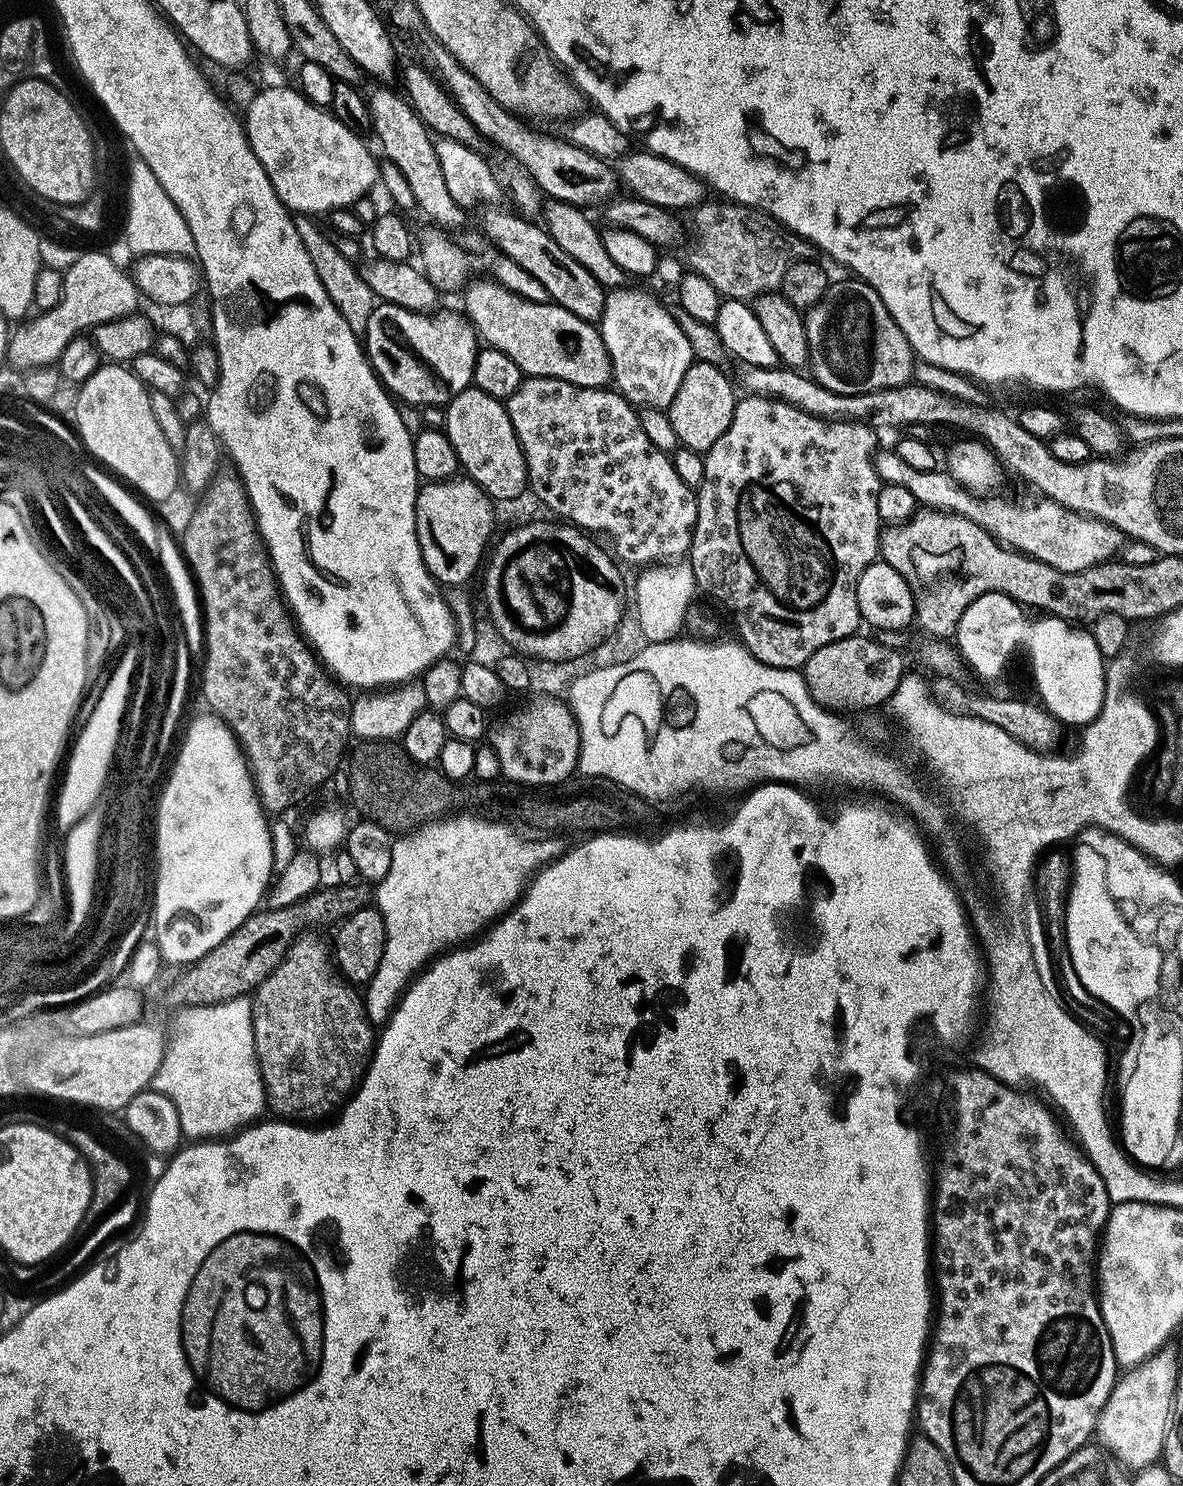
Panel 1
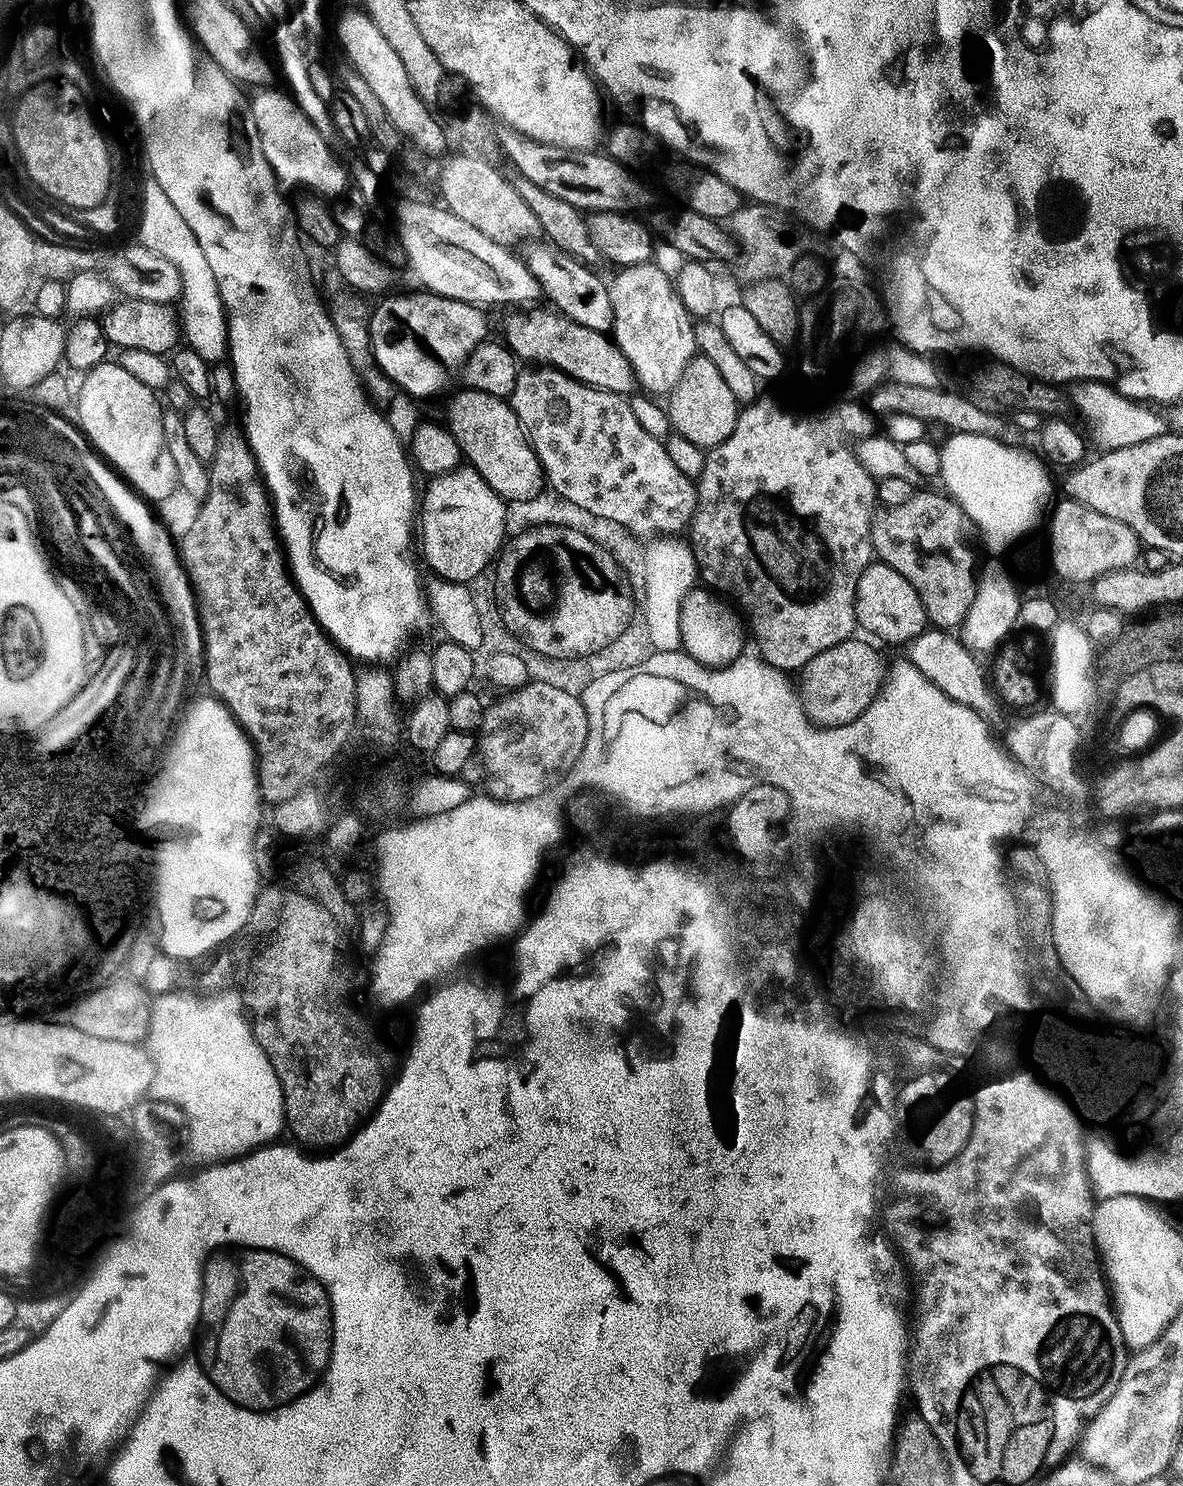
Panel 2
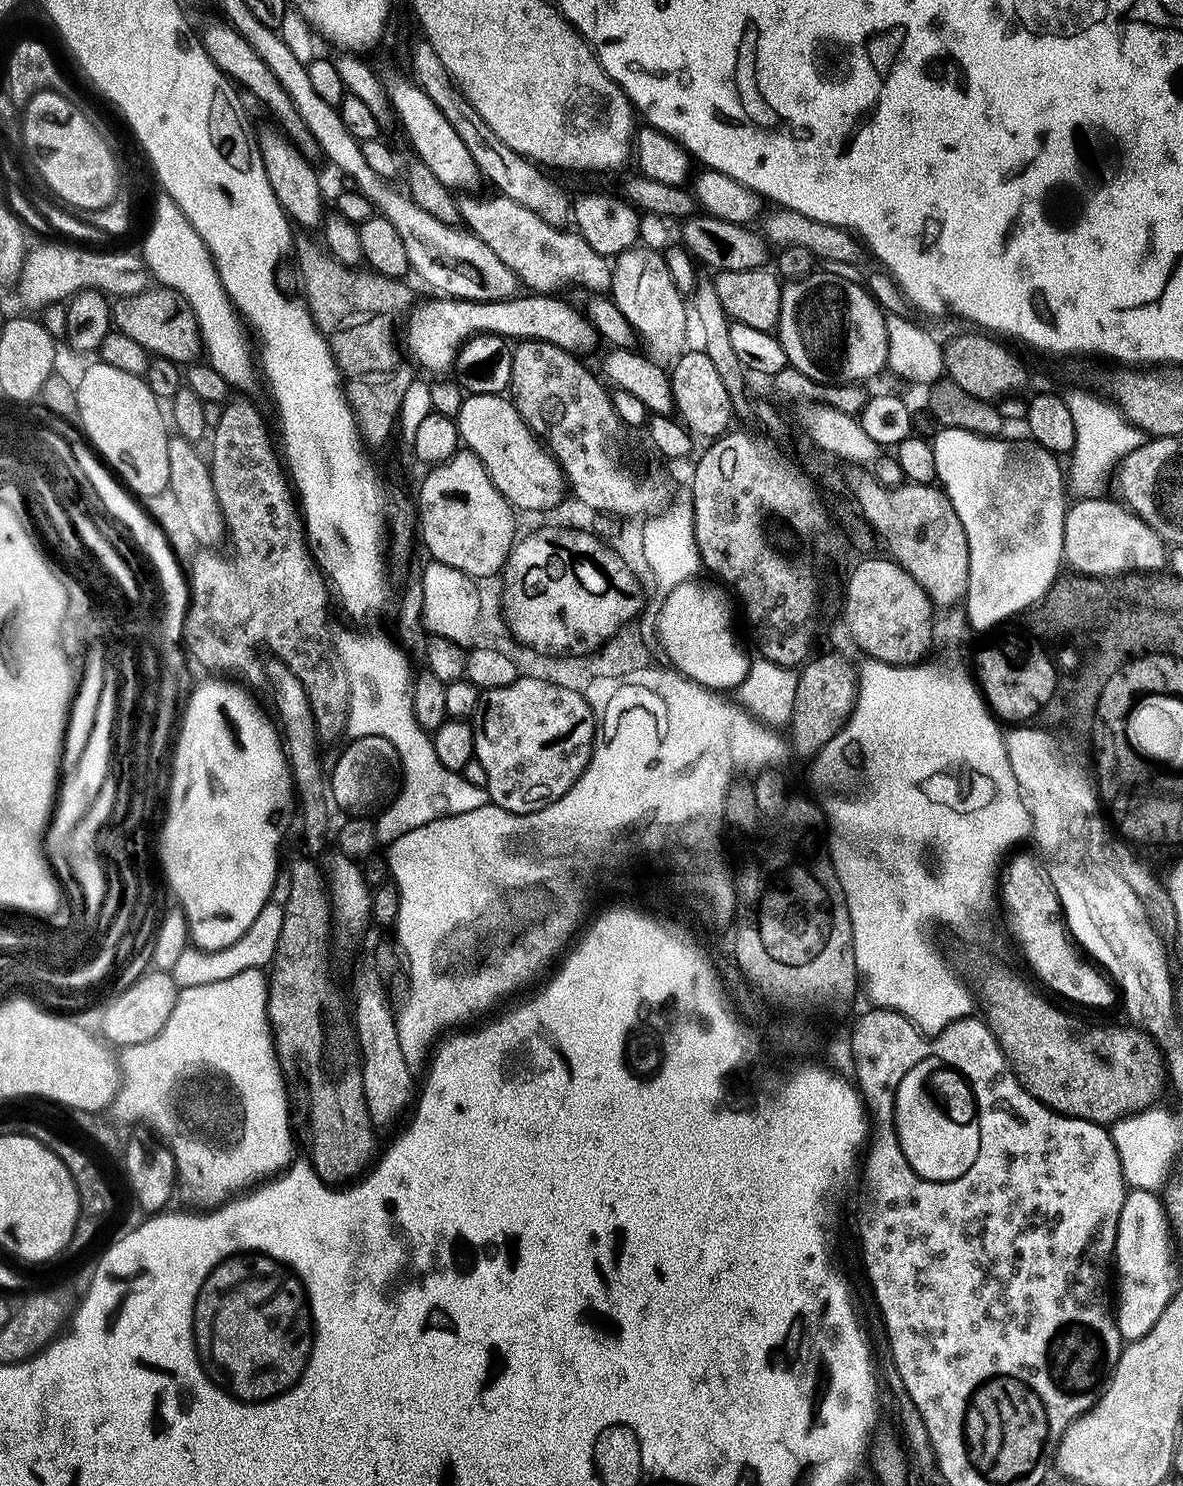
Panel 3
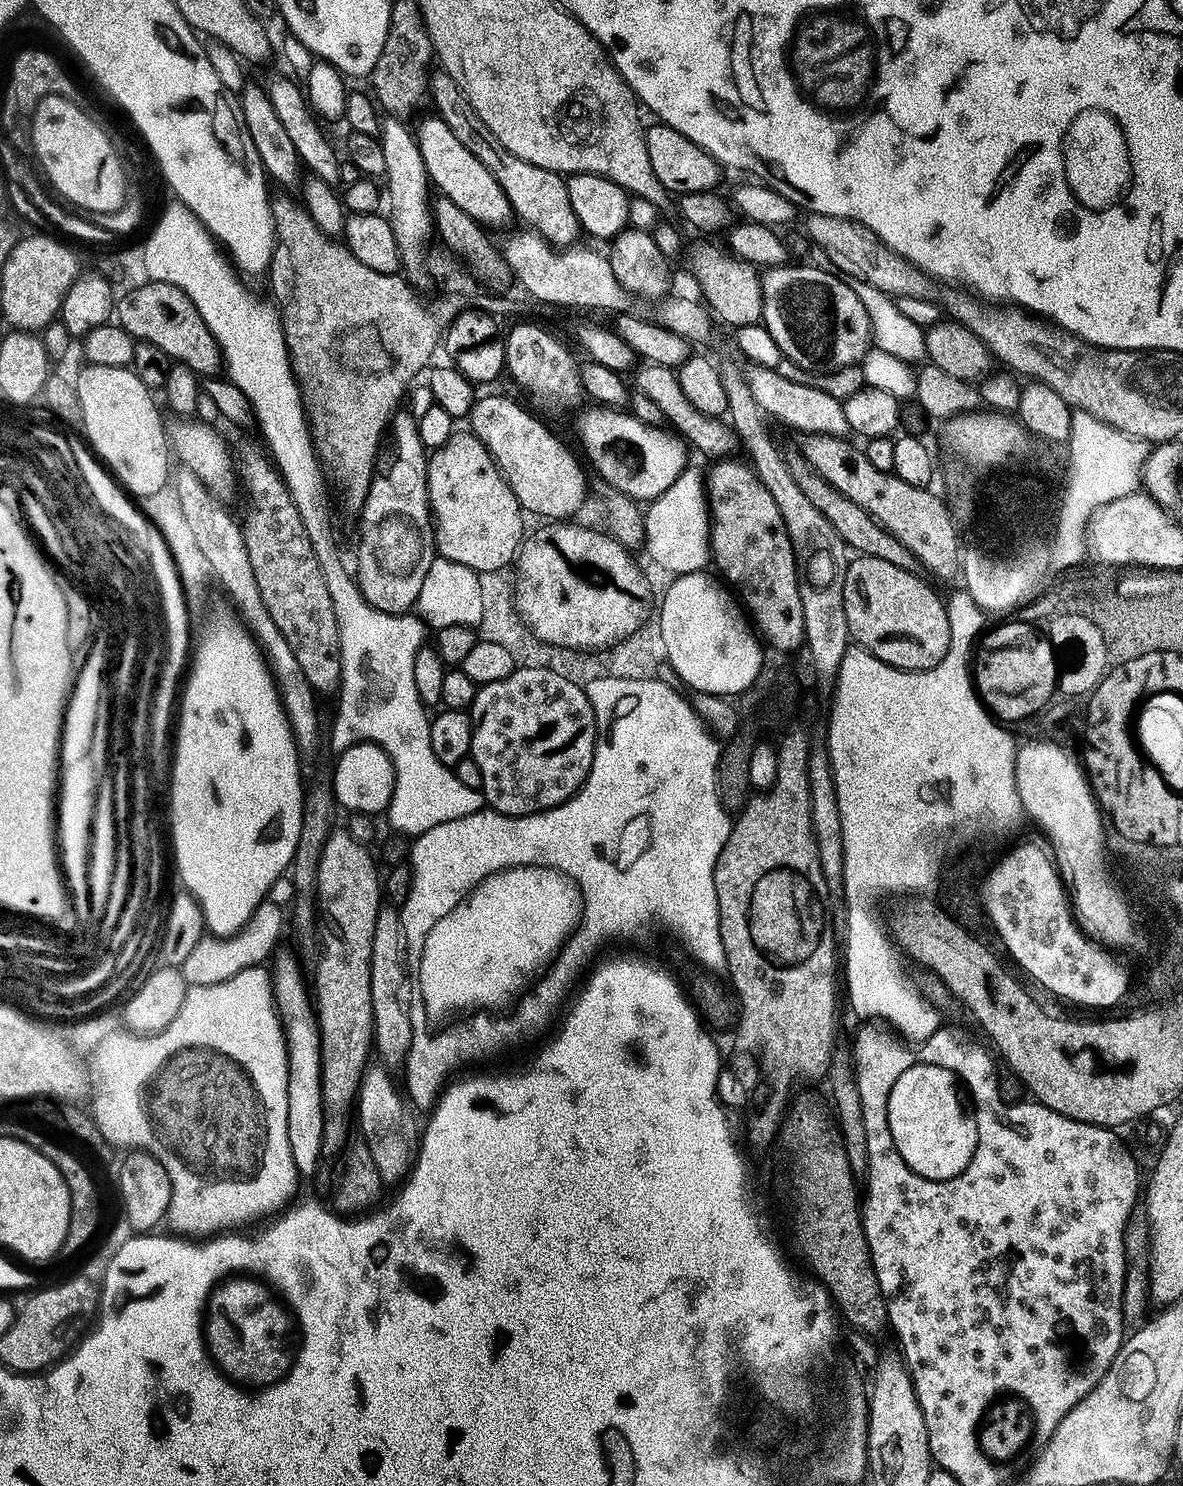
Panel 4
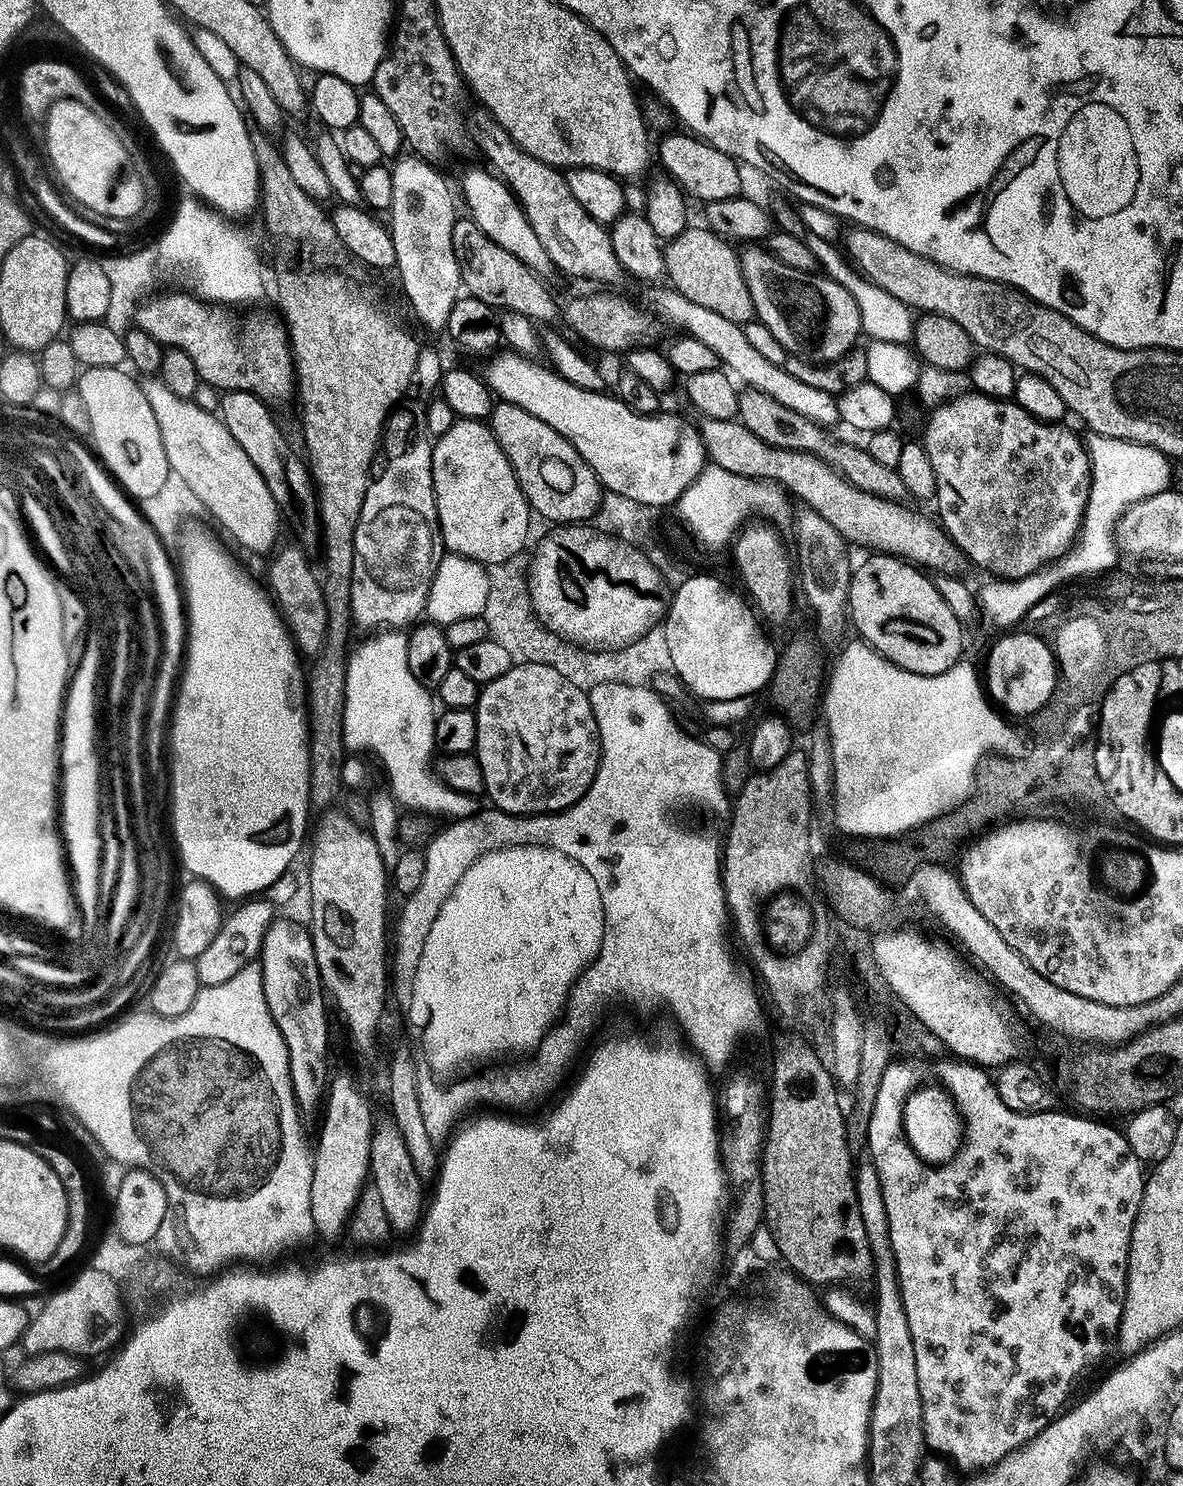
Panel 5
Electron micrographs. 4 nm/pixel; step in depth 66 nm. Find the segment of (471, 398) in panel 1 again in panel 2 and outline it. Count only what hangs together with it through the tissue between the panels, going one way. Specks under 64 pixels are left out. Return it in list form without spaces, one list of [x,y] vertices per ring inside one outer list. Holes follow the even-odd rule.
[[[464,388],[453,398],[446,423],[458,442],[463,459],[475,468],[501,500],[530,499],[542,492],[546,484],[544,472],[507,399]]]

